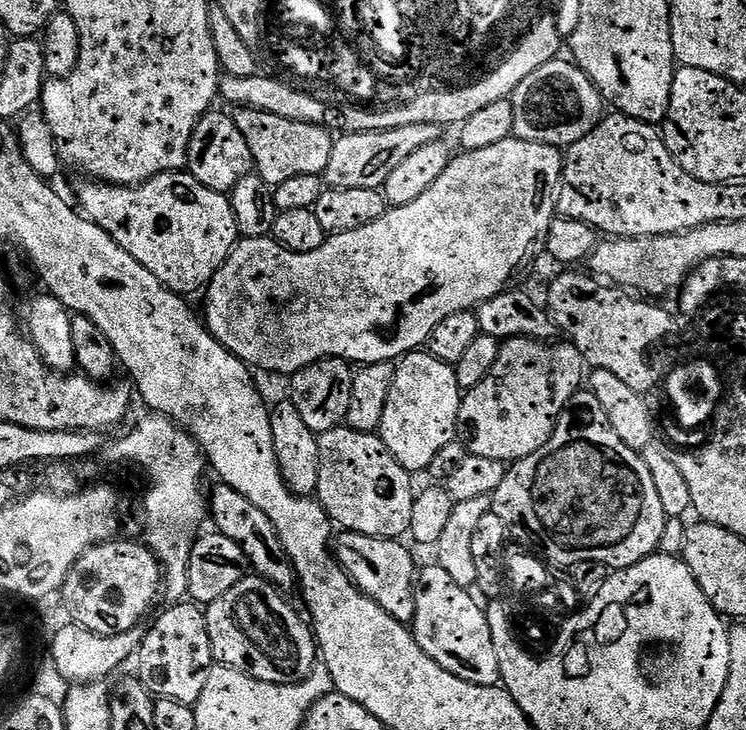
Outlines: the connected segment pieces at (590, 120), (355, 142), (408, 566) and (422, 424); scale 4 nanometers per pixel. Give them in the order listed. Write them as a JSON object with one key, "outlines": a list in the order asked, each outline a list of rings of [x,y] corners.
{"outlines":[[[[557,58],[546,62],[546,66],[538,66],[534,74],[518,82],[510,99],[516,119],[513,133],[521,140],[553,144],[559,149],[586,138],[602,119],[600,92],[583,70],[568,58]]],[[[410,124],[373,132],[345,131],[344,136],[337,135],[333,139],[330,162],[326,162],[326,170],[322,174],[322,180],[325,180],[323,183],[329,188],[344,190],[354,190],[357,186],[362,186],[365,190],[383,189],[386,178],[390,178],[390,173],[409,154],[414,154],[414,150],[441,139],[440,132],[442,128],[439,124]]],[[[357,532],[345,535],[343,538],[345,540],[340,544],[339,555],[350,569],[355,584],[373,600],[379,602],[395,620],[411,625],[414,618],[418,575],[418,563],[416,564],[415,558],[412,557],[411,550],[400,540],[383,540],[373,536],[363,536]]],[[[417,350],[408,353],[396,364],[396,377],[390,386],[390,398],[386,398],[386,410],[382,414],[382,422],[378,429],[380,441],[390,450],[393,458],[413,474],[419,474],[423,468],[428,468],[440,456],[443,448],[457,439],[456,423],[458,410],[462,399],[462,390],[458,386],[455,367],[451,363],[439,360],[427,350]]]]}

